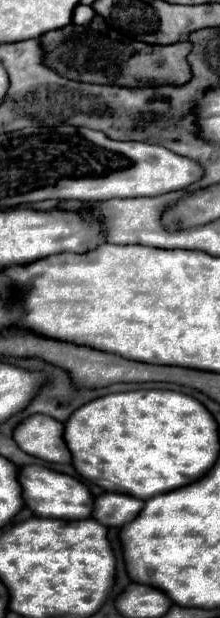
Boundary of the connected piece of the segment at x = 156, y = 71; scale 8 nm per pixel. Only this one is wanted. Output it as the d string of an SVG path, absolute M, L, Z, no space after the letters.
M100 16L86 26L68 24L64 28L46 32L40 36L44 52L44 64L56 70L60 76L90 82L90 84L118 84L118 86L150 86L150 84L186 84L190 80L190 66L186 54L190 42L176 42L170 46L152 46L138 40L130 40L116 30L104 26Z

